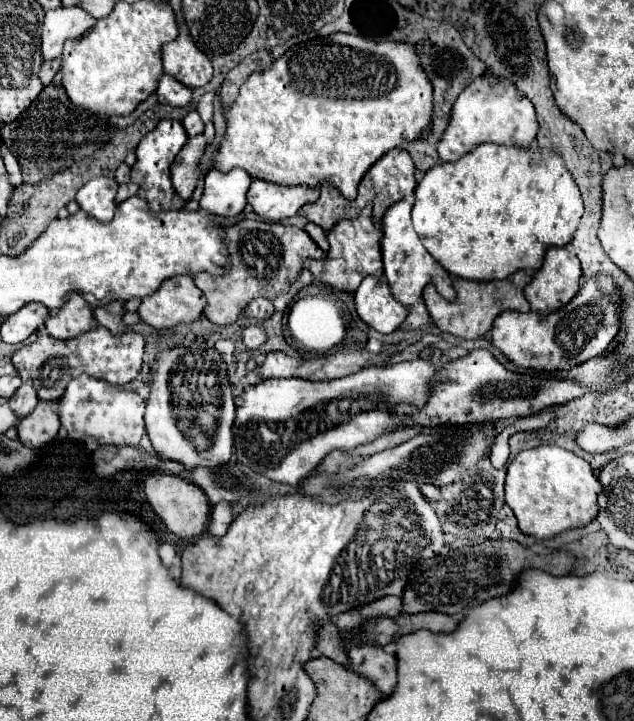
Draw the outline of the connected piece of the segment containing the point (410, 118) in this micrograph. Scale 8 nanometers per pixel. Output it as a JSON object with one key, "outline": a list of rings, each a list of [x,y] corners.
{"outline":[[[332,34],[326,38],[318,38],[306,44],[298,44],[290,50],[286,50],[278,60],[274,60],[272,68],[266,72],[252,74],[240,88],[238,98],[230,106],[226,114],[226,134],[222,138],[220,150],[216,154],[216,168],[220,172],[230,172],[232,168],[244,168],[252,178],[260,178],[272,184],[286,184],[286,186],[308,186],[308,188],[320,188],[322,182],[332,184],[344,198],[354,200],[358,192],[358,184],[362,176],[370,170],[370,166],[380,160],[388,150],[394,148],[404,148],[408,142],[414,142],[422,138],[422,134],[430,132],[430,118],[432,118],[432,86],[430,80],[426,78],[418,54],[414,46],[410,44],[400,44],[400,42],[374,42],[366,40],[362,36],[352,36],[352,34]]]}

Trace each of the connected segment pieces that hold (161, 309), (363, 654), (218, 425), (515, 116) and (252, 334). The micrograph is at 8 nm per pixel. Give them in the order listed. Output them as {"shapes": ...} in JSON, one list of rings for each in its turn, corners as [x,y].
{"shapes":[[[[174,276],[162,282],[158,294],[148,296],[140,304],[142,322],[156,330],[174,328],[200,320],[206,308],[206,298],[194,284],[192,276]]],[[[354,646],[348,650],[346,668],[374,682],[382,698],[386,698],[396,686],[396,656],[390,650],[376,646]]],[[[178,346],[178,348],[160,352],[150,386],[152,386],[152,390],[150,390],[150,398],[146,402],[144,422],[146,422],[150,442],[160,458],[180,462],[186,472],[192,472],[198,466],[216,468],[230,460],[232,422],[234,422],[236,404],[232,400],[232,388],[230,388],[230,380],[226,374],[226,364],[222,362],[220,354],[214,348],[210,348],[208,352],[202,352],[202,348],[190,350],[190,348]]],[[[486,72],[484,76],[476,78],[456,100],[452,108],[450,124],[438,144],[438,154],[444,162],[454,162],[474,150],[482,142],[502,144],[502,146],[530,146],[538,134],[538,122],[532,102],[516,90],[510,80],[496,78],[494,74]]],[[[250,324],[248,328],[244,328],[242,340],[244,340],[244,344],[246,344],[250,350],[254,350],[254,348],[260,348],[260,346],[266,342],[266,334],[264,334],[264,330],[262,330],[260,326]]]]}

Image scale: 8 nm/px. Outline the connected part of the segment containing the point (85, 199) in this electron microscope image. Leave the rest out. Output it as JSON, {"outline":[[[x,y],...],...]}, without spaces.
{"outline":[[[106,176],[92,178],[86,186],[78,190],[76,202],[84,212],[94,216],[96,220],[110,222],[116,210],[116,202],[114,202],[116,190],[118,190],[118,184],[114,178],[106,178]]]}

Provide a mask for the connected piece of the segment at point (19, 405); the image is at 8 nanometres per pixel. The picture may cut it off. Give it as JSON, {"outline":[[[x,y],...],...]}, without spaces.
{"outline":[[[30,380],[22,382],[22,386],[8,400],[8,404],[14,410],[14,414],[18,414],[18,418],[24,418],[26,414],[30,414],[30,410],[34,410],[36,404],[38,404],[38,396],[36,396],[36,390],[34,390],[32,382]]]}

